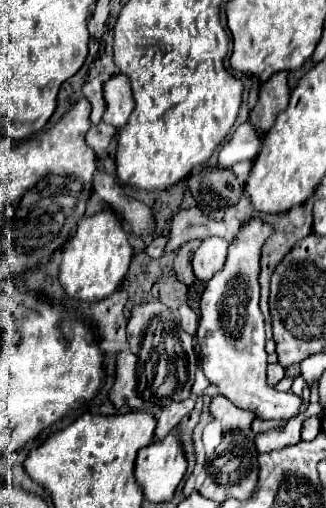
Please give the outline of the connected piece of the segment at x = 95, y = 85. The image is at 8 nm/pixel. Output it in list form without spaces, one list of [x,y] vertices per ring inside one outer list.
[[[91,78],[89,82],[83,84],[81,92],[79,94],[71,94],[69,102],[75,104],[75,98],[79,96],[85,96],[89,102],[91,102],[91,122],[97,124],[101,122],[101,116],[105,112],[105,100],[103,100],[103,80],[101,78]]]

